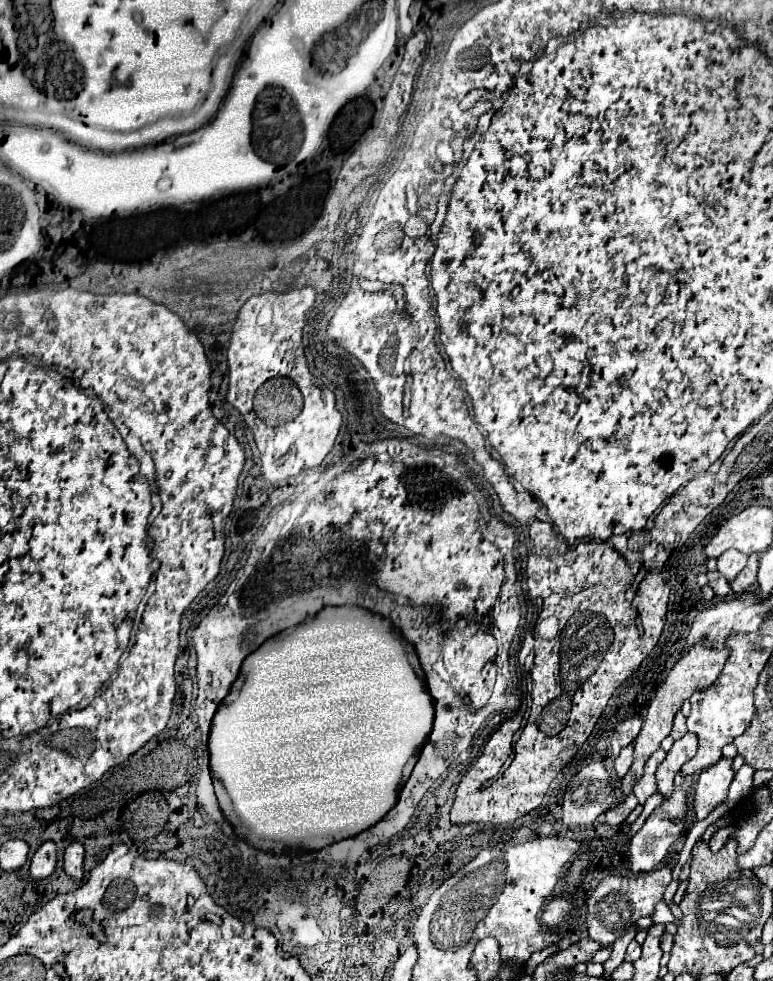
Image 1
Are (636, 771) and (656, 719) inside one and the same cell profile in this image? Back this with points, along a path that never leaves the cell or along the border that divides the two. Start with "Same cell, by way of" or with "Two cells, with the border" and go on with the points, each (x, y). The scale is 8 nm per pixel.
Same cell, by way of (645, 744)

